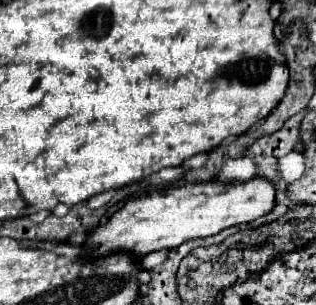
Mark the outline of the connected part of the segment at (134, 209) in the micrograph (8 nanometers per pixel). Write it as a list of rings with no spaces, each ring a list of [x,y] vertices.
[[[193,182],[171,188],[157,188],[137,200],[127,202],[115,212],[107,224],[97,226],[89,240],[93,254],[105,254],[109,250],[129,250],[135,256],[145,256],[161,248],[179,248],[183,242],[193,238],[207,238],[219,234],[225,228],[249,224],[275,206],[275,184],[255,182]]]

